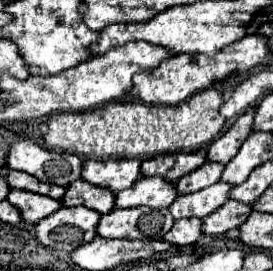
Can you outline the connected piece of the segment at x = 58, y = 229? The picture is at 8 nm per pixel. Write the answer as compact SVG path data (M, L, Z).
M60 208L36 224L36 238L50 250L72 252L96 236L100 214L88 208Z

